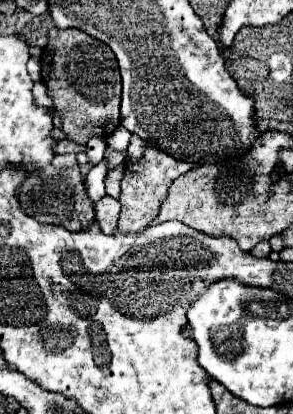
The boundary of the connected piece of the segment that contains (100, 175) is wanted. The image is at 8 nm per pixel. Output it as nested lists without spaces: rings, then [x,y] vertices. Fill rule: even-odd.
[[[105,154],[105,158],[97,166],[93,166],[93,170],[87,174],[87,192],[89,192],[89,198],[93,203],[105,196],[105,184],[103,184],[103,180],[105,180],[105,174],[109,170],[107,156],[109,154]]]

